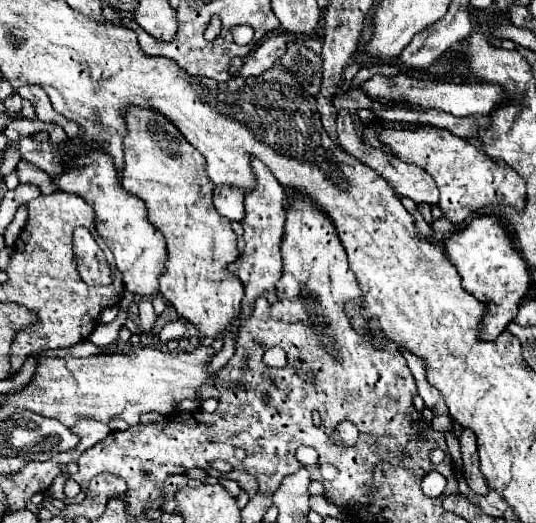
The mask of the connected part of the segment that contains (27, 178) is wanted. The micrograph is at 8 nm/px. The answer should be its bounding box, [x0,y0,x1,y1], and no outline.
[16,159,56,193]

